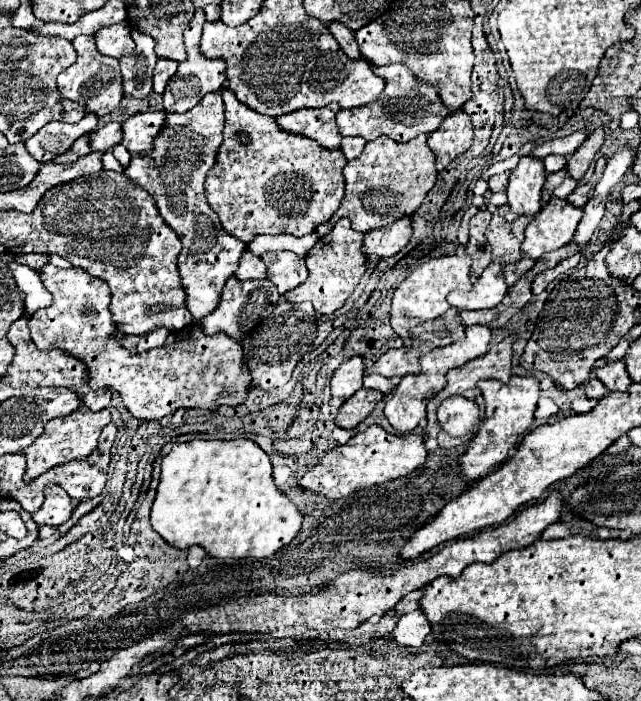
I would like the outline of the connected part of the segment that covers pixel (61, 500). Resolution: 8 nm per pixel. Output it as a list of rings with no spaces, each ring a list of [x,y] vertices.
[[[49,486],[45,490],[45,502],[43,506],[33,514],[33,520],[43,526],[61,526],[69,520],[73,512],[73,500],[67,496],[67,492],[61,486]]]

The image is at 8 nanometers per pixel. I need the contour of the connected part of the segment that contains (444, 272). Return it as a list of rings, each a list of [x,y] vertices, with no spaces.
[[[441,256],[441,258],[433,258],[429,262],[425,262],[423,266],[419,266],[417,270],[413,270],[395,290],[393,294],[393,302],[391,302],[391,328],[395,330],[395,334],[407,342],[411,338],[411,328],[427,322],[427,320],[435,320],[439,316],[443,316],[449,310],[447,304],[447,294],[451,290],[469,290],[471,284],[471,258],[469,256]]]

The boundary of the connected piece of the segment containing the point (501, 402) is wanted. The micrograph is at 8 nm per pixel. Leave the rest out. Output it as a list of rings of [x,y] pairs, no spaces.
[[[511,376],[507,384],[499,380],[481,380],[479,390],[485,398],[485,418],[479,426],[479,432],[469,442],[467,452],[459,458],[461,476],[465,476],[469,482],[483,478],[491,468],[499,466],[513,454],[517,442],[535,420],[533,412],[539,400],[539,380],[533,376]]]

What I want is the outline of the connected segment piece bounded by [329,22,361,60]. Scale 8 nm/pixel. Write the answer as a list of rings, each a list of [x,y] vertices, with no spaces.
[[[331,22],[329,24],[329,32],[333,34],[333,38],[339,42],[339,46],[343,48],[343,52],[351,58],[351,60],[359,60],[361,58],[361,52],[357,48],[357,40],[355,40],[355,34],[341,22]]]

